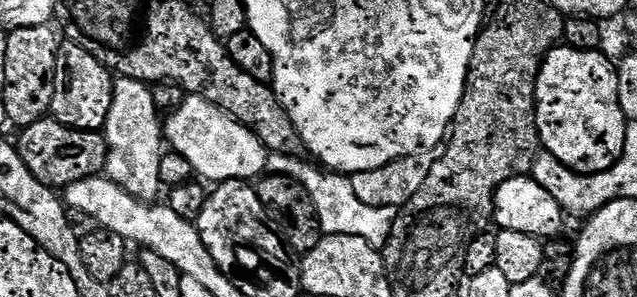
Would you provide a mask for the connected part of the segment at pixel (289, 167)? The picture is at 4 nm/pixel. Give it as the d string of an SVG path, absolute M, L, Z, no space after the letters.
M270 154L266 159L266 170L269 173L287 174L289 178L294 178L300 184L304 184L308 196L312 196L316 204L323 235L360 236L360 240L368 240L368 244L372 244L375 248L385 246L398 210L393 206L376 208L362 203L357 198L356 191L352 189L349 177L337 172L323 172L317 165L314 166L309 166L302 158L289 158L283 154Z

